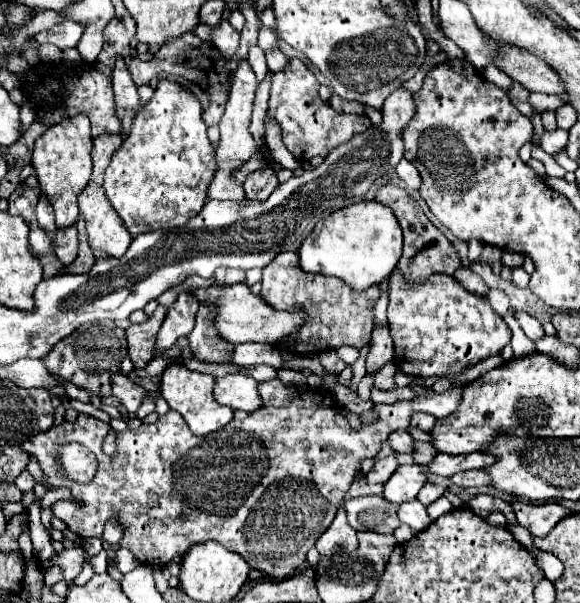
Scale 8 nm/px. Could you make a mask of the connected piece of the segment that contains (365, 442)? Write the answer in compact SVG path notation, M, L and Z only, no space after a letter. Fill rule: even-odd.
M270 379L258 383L258 393L264 403L262 409L256 409L254 413L234 411L234 419L226 427L206 437L194 437L186 421L182 421L178 413L168 411L166 415L160 415L154 425L140 425L138 429L118 431L118 455L108 457L102 451L102 439L112 431L112 425L92 415L80 413L74 423L62 423L46 433L30 437L22 445L22 449L30 449L30 453L36 455L44 473L44 483L50 489L68 487L76 499L84 501L84 507L66 499L56 501L50 507L52 513L60 517L68 525L68 529L82 539L102 537L108 517L118 515L120 523L126 529L120 545L132 551L136 561L142 565L166 567L174 557L184 555L192 545L212 539L224 545L228 551L240 553L252 569L258 569L276 579L286 579L306 563L306 553L332 523L338 507L344 501L344 495L348 493L352 481L356 479L356 473L360 471L360 463L368 457L376 457L382 443L392 431L408 429L414 411L432 413L438 419L454 413L454 409L458 409L460 405L462 389L464 385L454 385L446 393L432 393L426 397L418 395L412 401L398 401L392 405L374 403L374 413L378 417L372 423L362 421L360 429L352 429L328 389L284 385L280 379ZM70 441L86 445L100 461L98 473L88 485L80 485L64 477L62 467L54 459L54 451Z

